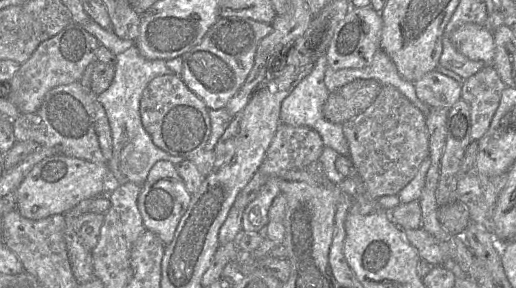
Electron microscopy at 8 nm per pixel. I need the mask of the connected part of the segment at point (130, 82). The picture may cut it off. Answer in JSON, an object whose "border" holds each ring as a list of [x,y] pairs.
{"border":[[[134,45],[123,53],[116,55],[114,65],[115,75],[110,86],[97,95],[103,106],[112,137],[112,157],[108,162],[108,169],[114,188],[128,182],[143,186],[147,176],[158,161],[169,161],[174,165],[186,160],[183,157],[173,156],[158,148],[151,136],[145,130],[140,114],[140,100],[147,85],[157,76],[174,74],[166,65],[165,60],[149,60],[144,58]]]}

